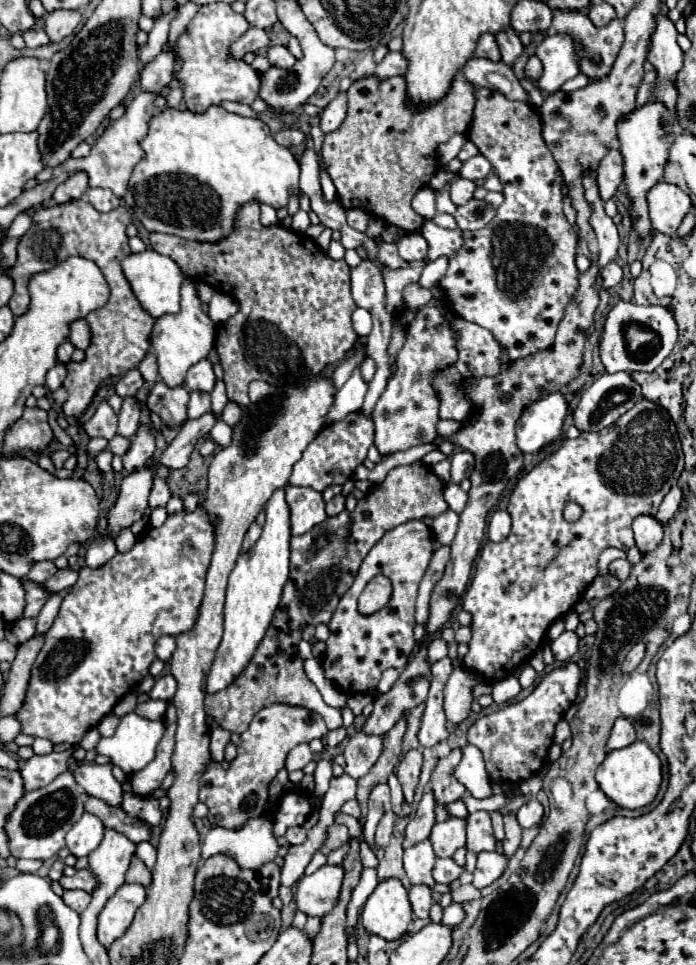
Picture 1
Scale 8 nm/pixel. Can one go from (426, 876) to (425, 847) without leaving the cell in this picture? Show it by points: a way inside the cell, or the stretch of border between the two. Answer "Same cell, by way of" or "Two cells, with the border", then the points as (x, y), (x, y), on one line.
Same cell, by way of (428, 862)

